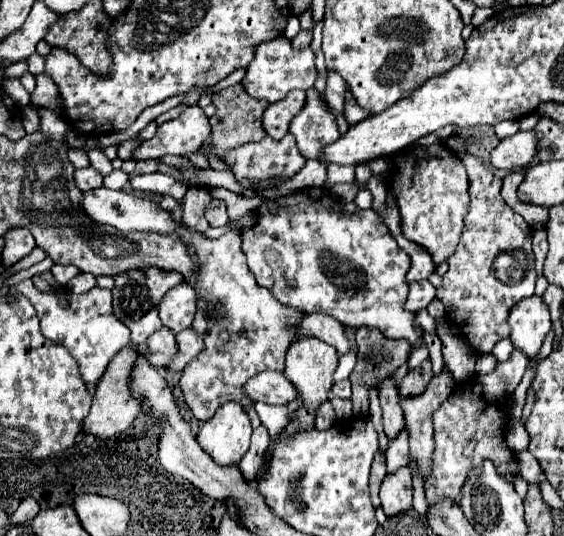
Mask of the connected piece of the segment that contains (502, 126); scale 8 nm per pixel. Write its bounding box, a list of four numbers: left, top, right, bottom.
[494,121,520,139]

